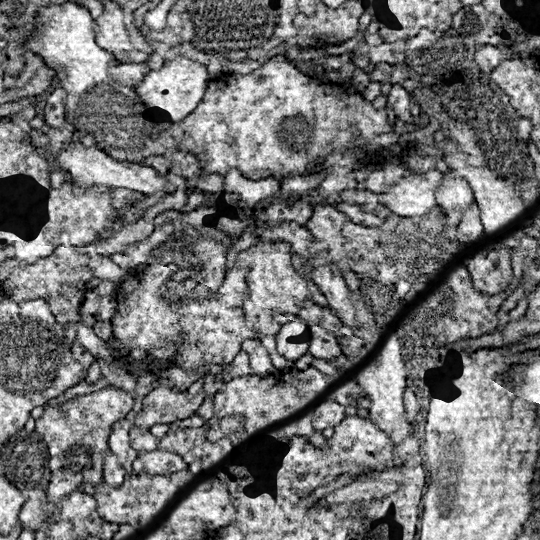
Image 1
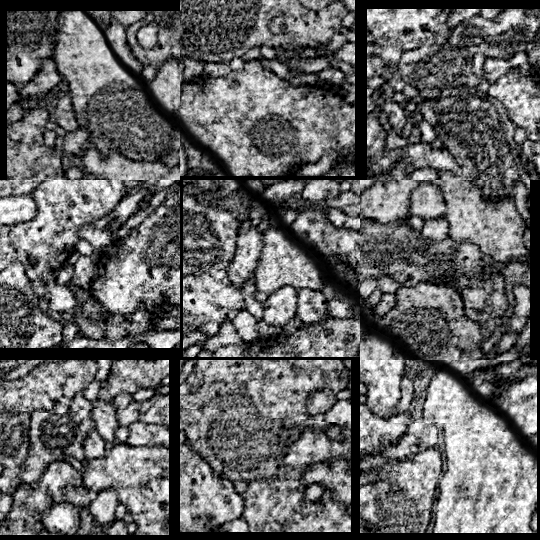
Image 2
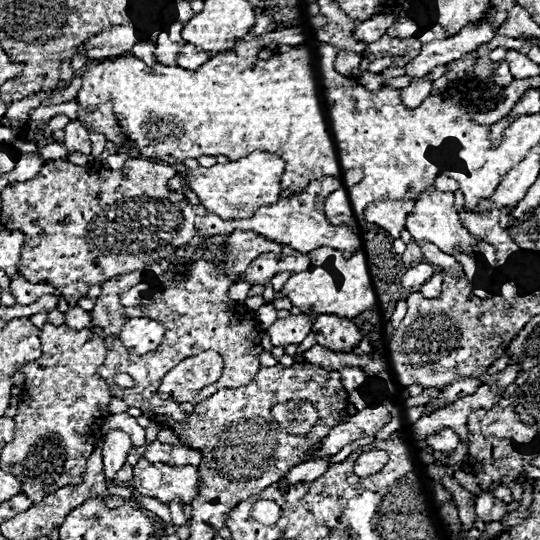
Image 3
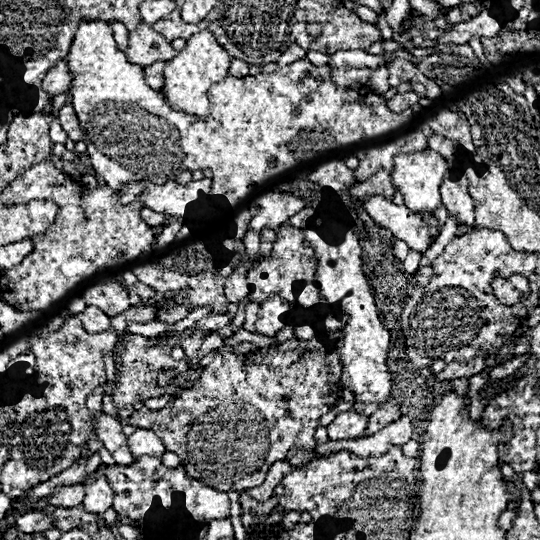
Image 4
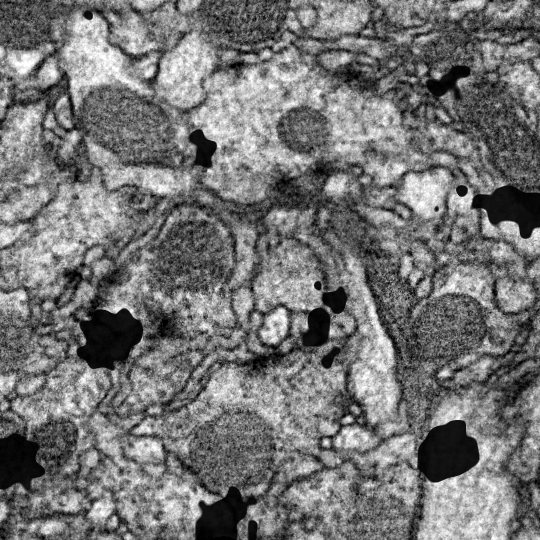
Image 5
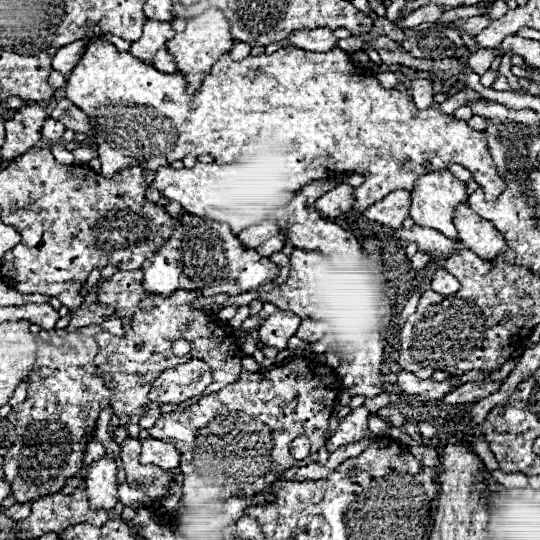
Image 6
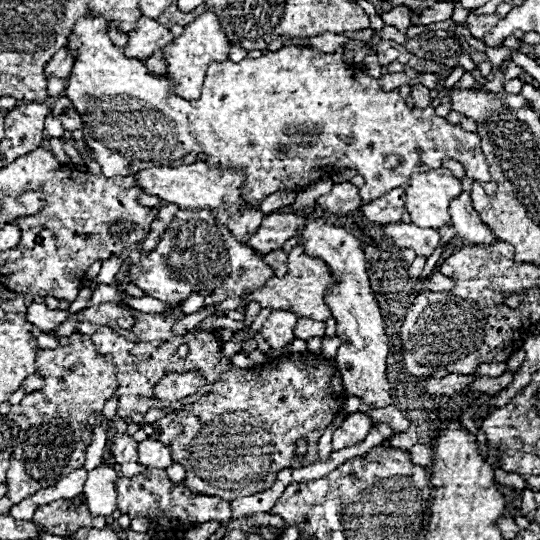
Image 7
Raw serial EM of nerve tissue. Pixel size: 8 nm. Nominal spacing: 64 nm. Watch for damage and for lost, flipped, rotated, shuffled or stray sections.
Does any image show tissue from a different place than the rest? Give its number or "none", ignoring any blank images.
none

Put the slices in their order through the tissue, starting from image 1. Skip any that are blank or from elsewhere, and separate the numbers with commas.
1, 2, 5, 4, 7, 6, 3

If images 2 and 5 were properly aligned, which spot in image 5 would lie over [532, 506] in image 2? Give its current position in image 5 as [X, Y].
[510, 526]

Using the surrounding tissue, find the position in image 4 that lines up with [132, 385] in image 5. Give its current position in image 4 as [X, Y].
[126, 373]

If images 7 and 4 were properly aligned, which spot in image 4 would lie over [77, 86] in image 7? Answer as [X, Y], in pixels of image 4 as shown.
[82, 96]

